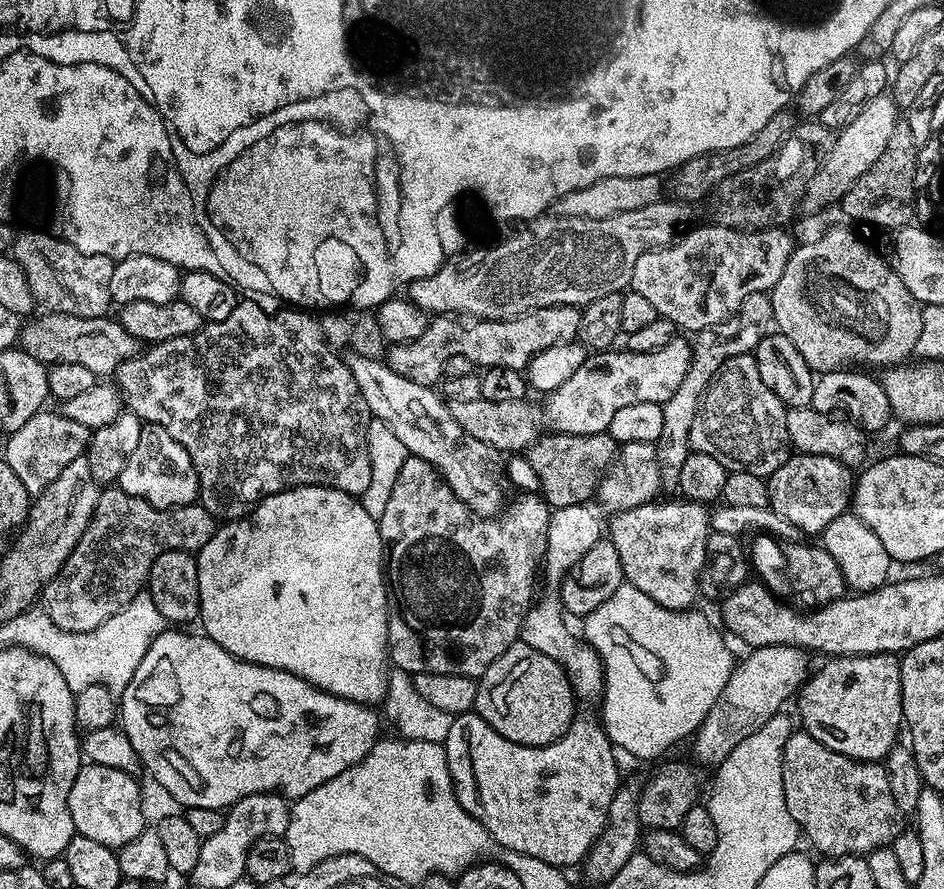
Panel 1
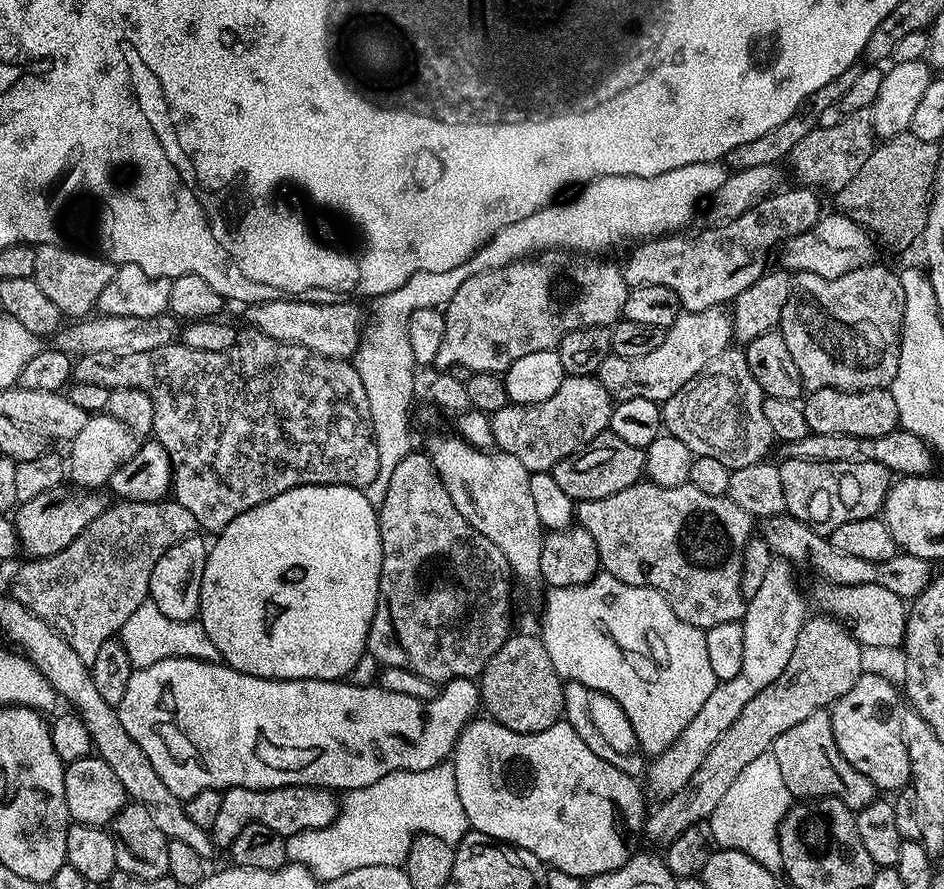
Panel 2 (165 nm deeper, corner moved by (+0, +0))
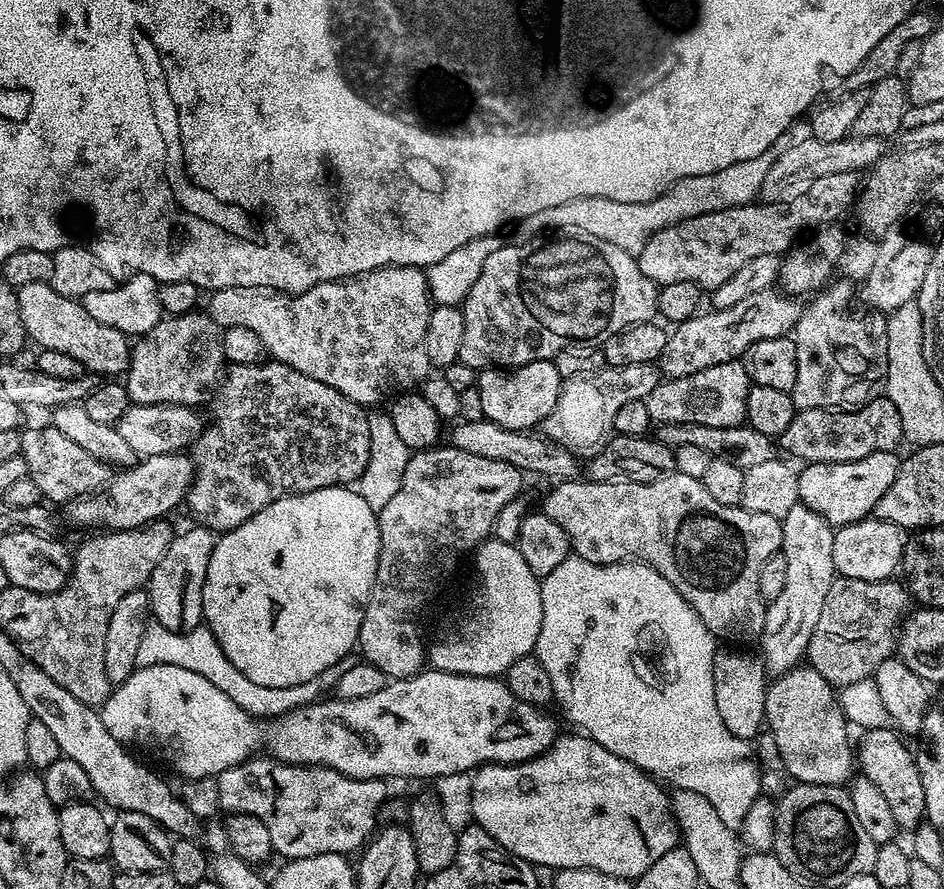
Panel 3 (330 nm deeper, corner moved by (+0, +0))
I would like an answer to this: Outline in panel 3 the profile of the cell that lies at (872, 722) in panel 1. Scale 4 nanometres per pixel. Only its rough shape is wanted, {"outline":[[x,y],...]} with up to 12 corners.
{"outline":[[891,727],[865,731],[858,768],[897,829],[924,820],[911,747]]}

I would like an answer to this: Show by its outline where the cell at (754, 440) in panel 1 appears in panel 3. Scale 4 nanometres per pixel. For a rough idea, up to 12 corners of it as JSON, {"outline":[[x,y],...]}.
{"outline":[[731,360],[644,399],[661,424],[738,428],[750,381]]}

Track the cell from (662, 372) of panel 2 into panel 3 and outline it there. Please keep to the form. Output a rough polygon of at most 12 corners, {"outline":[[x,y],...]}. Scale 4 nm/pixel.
{"outline":[[779,290],[701,311],[669,331],[658,367],[677,380],[789,335]]}

